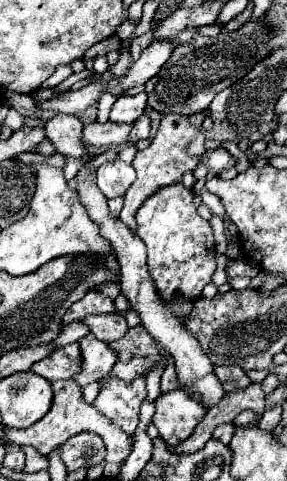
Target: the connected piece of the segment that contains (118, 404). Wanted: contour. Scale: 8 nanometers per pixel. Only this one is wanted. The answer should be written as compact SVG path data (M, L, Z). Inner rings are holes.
M114 375L102 381L100 393L92 403L104 417L114 425L124 429L128 435L136 431L138 411L146 399L146 375L136 377L132 383L126 383Z

